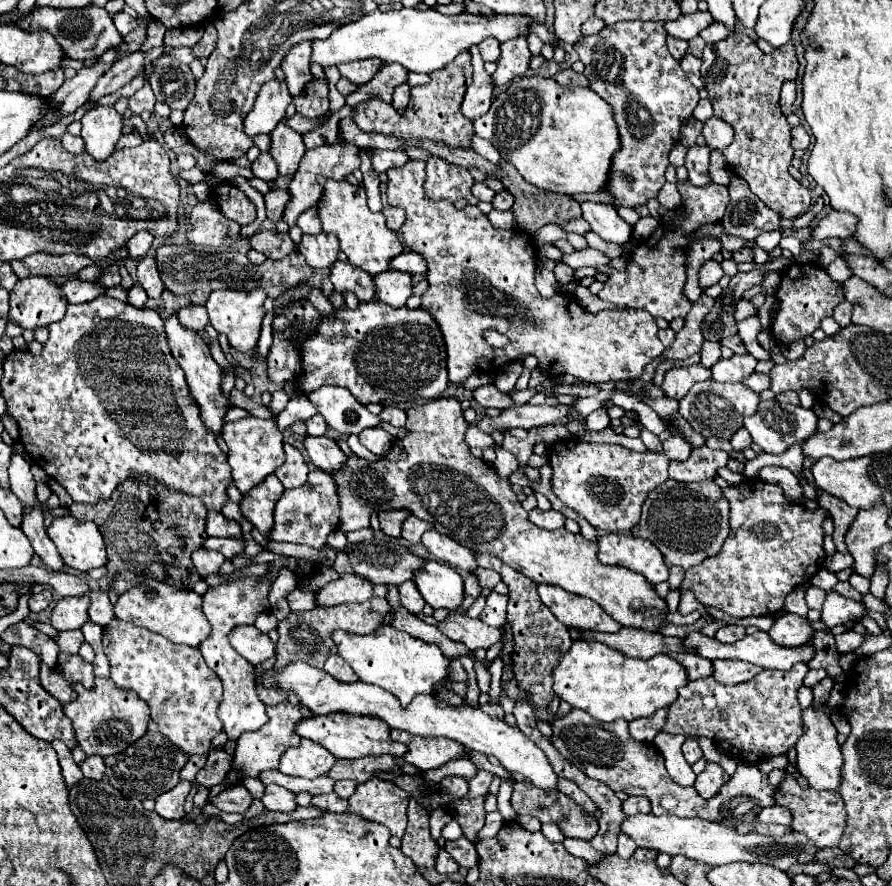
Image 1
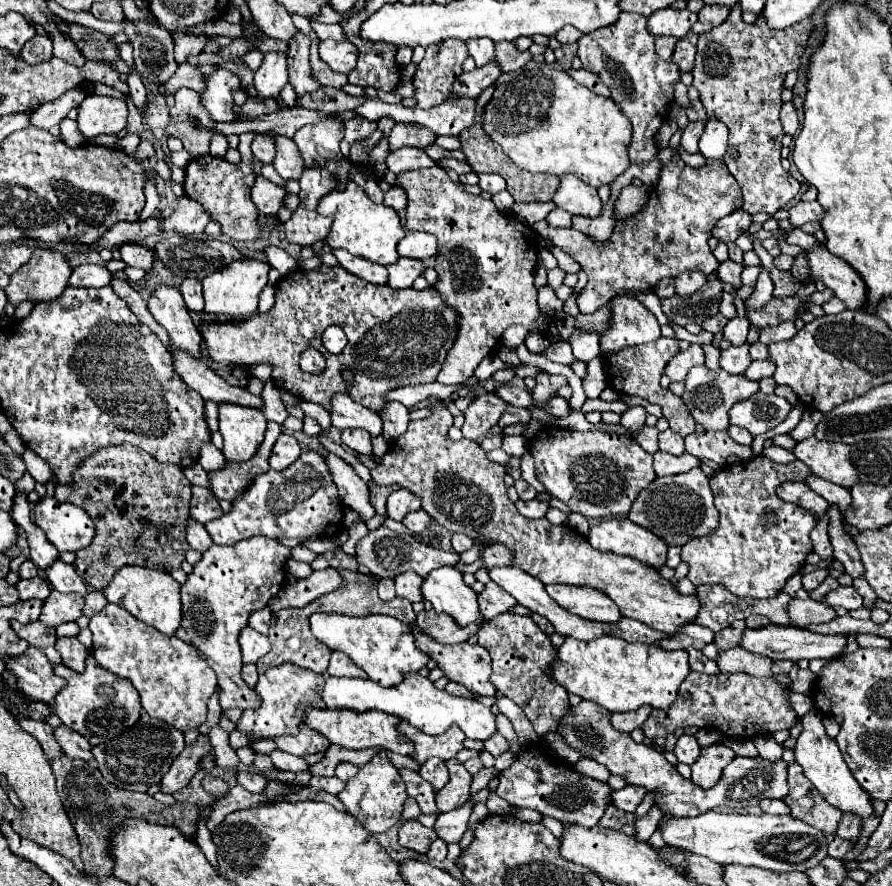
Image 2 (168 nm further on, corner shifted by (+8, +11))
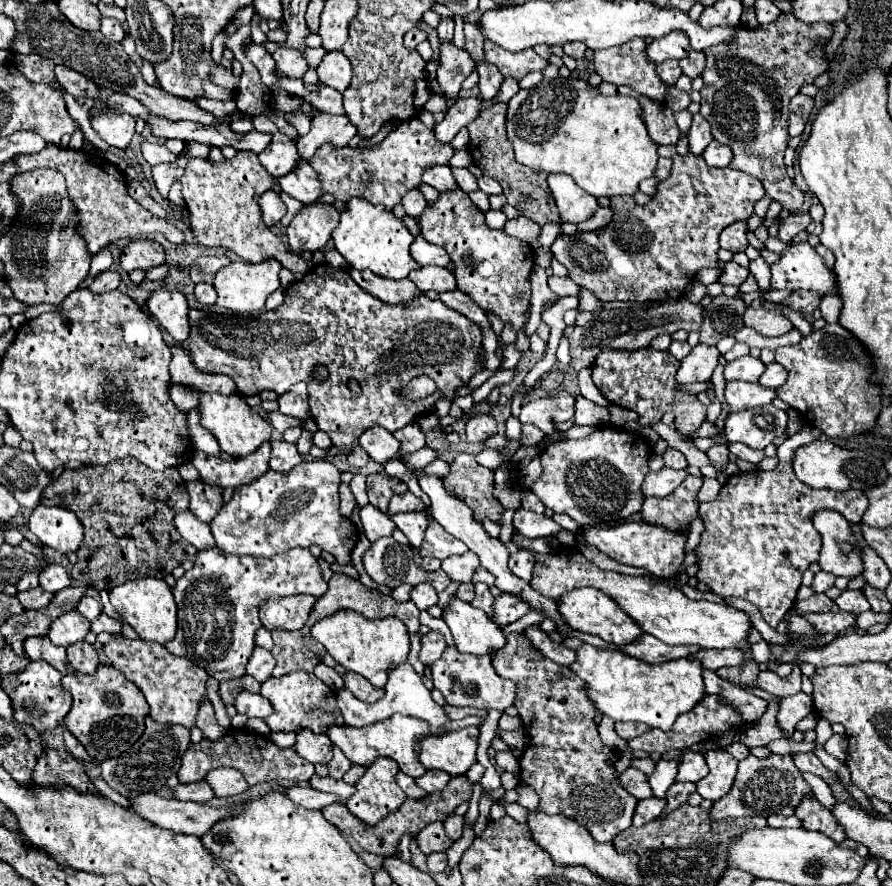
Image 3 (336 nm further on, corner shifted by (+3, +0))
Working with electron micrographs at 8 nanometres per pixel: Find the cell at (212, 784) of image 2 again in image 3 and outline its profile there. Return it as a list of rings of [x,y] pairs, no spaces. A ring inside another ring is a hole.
[[[204,780],[194,784],[178,784],[172,792],[178,800],[190,800],[190,802],[208,802],[214,798],[214,790],[208,784],[204,784]]]

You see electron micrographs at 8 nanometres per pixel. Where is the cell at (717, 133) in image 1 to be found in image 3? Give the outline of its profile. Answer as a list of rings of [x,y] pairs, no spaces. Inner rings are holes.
[[[712,140],[710,146],[704,150],[702,158],[706,160],[708,166],[722,168],[722,166],[728,166],[728,164],[730,164],[730,160],[732,160],[732,150],[730,150],[726,144],[720,144],[718,140]]]

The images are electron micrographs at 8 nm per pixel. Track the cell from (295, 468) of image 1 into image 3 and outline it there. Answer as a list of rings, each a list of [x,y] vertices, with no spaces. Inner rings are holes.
[[[284,440],[272,442],[272,456],[270,456],[270,468],[276,472],[290,472],[294,466],[302,462],[302,456],[296,450],[296,444],[288,444]]]

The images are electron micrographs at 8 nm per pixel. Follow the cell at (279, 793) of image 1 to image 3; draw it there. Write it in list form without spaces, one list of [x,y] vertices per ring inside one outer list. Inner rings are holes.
[[[234,768],[210,770],[208,776],[206,776],[206,782],[212,786],[212,790],[218,798],[236,796],[236,794],[242,794],[242,792],[248,790],[248,784],[246,784],[244,776]]]

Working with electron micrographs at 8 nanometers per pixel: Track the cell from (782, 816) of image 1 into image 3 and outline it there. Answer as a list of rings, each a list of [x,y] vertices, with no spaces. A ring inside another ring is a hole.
[[[774,814],[774,816],[768,818],[768,826],[772,826],[772,828],[798,828],[798,826],[802,826],[802,822],[796,816]]]

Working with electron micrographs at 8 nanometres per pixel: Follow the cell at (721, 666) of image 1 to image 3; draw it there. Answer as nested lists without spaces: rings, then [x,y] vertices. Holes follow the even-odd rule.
[[[798,666],[792,668],[792,674],[788,678],[780,678],[772,670],[762,670],[758,674],[756,684],[758,684],[758,688],[762,688],[762,690],[778,696],[778,698],[786,698],[786,696],[800,692],[800,678],[802,678],[802,672],[798,674]]]

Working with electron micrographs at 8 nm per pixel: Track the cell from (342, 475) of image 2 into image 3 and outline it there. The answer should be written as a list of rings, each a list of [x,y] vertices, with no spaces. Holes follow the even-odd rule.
[[[366,504],[360,510],[360,518],[362,518],[364,534],[366,534],[366,538],[370,542],[374,542],[374,540],[378,540],[382,536],[390,536],[392,530],[394,530],[394,522],[372,504]]]

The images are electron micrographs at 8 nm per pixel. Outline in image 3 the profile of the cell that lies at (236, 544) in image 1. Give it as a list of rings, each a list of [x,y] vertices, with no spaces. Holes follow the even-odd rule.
[[[312,460],[312,462],[300,462],[292,472],[280,474],[274,470],[268,470],[264,476],[254,480],[252,484],[246,484],[242,488],[234,490],[232,500],[220,508],[218,516],[214,518],[214,524],[210,524],[212,534],[216,538],[216,546],[228,554],[234,556],[274,556],[280,552],[286,552],[290,548],[310,548],[320,546],[322,550],[330,552],[338,564],[350,564],[350,550],[358,542],[358,530],[356,526],[340,516],[340,470],[326,462],[326,460]]]

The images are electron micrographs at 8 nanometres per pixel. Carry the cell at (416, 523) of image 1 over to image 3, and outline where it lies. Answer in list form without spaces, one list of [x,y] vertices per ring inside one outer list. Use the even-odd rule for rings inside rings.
[[[404,492],[404,494],[396,494],[396,496],[392,496],[392,500],[390,500],[390,508],[388,508],[388,518],[392,518],[392,516],[396,516],[398,512],[424,512],[424,502],[418,498],[418,496],[414,496],[412,492]]]

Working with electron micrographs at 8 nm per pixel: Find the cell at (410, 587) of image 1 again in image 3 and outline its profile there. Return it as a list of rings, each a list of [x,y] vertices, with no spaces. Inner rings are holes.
[[[418,584],[410,592],[410,600],[418,606],[418,610],[428,610],[430,606],[438,604],[438,594],[430,584]]]

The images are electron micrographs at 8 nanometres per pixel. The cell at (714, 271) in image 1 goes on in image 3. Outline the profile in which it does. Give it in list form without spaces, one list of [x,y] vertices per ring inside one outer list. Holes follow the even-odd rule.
[[[674,156],[672,174],[668,180],[658,184],[658,192],[646,206],[638,206],[632,196],[612,196],[614,222],[598,232],[578,232],[572,236],[560,234],[552,244],[552,254],[568,268],[570,278],[578,286],[592,290],[602,302],[610,300],[636,300],[636,302],[662,302],[670,298],[680,298],[684,288],[692,282],[698,270],[718,268],[718,236],[720,232],[752,216],[754,204],[764,196],[762,184],[732,168],[710,168],[702,156]]]

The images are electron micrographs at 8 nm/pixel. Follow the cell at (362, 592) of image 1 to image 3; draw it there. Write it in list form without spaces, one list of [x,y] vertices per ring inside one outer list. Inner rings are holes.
[[[286,596],[286,598],[270,598],[260,606],[260,620],[262,626],[268,630],[280,628],[280,630],[300,630],[312,606],[316,604],[314,596]]]

